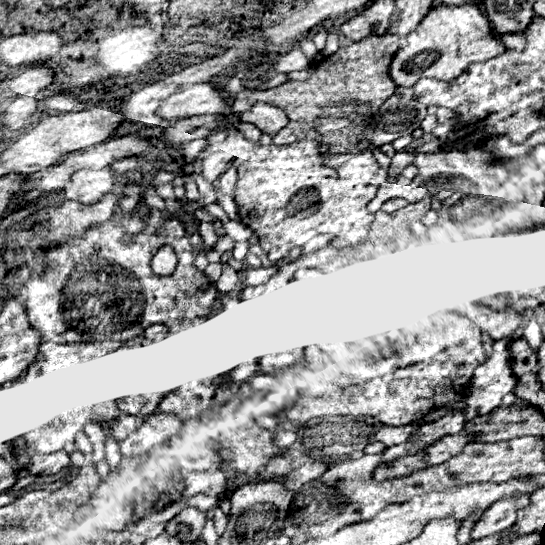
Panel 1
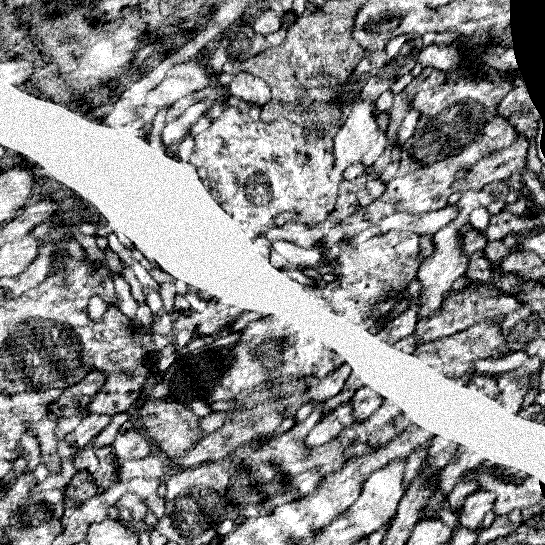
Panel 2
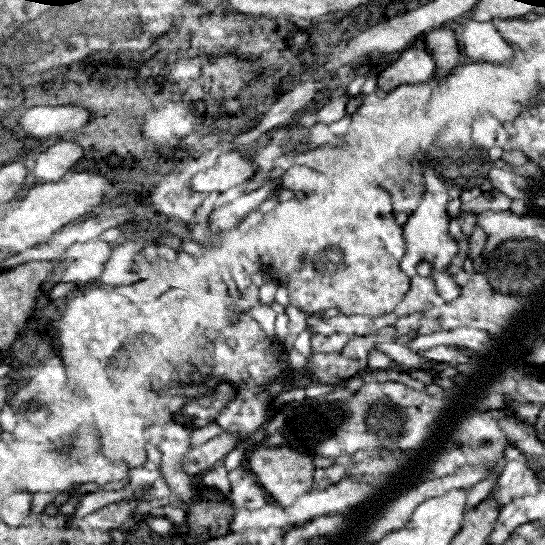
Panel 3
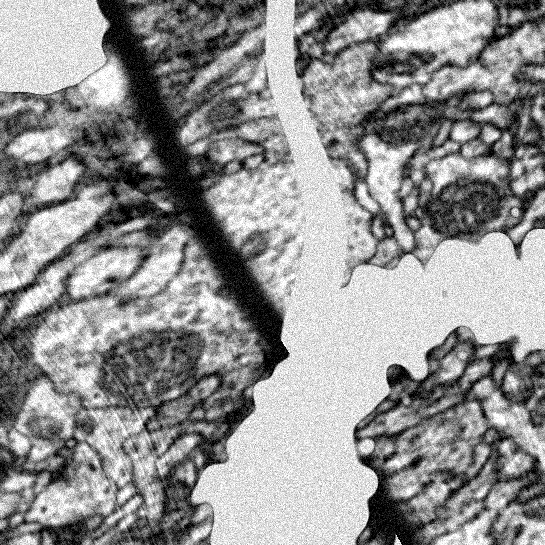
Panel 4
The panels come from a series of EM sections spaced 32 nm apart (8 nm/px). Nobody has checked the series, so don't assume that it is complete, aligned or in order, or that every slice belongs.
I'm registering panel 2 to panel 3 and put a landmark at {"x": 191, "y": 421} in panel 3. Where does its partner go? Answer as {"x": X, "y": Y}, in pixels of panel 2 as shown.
{"x": 62, "y": 409}

